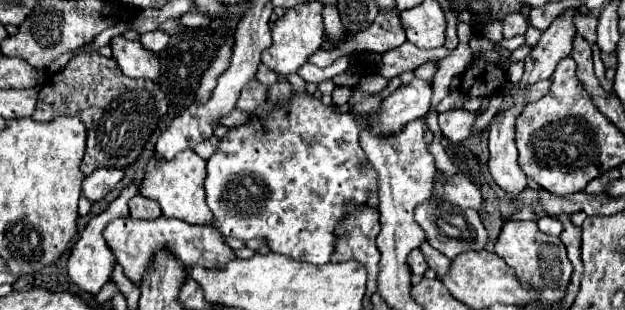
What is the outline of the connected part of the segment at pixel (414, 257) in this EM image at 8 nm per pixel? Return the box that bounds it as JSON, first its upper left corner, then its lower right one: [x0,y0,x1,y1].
[408,249,428,275]

